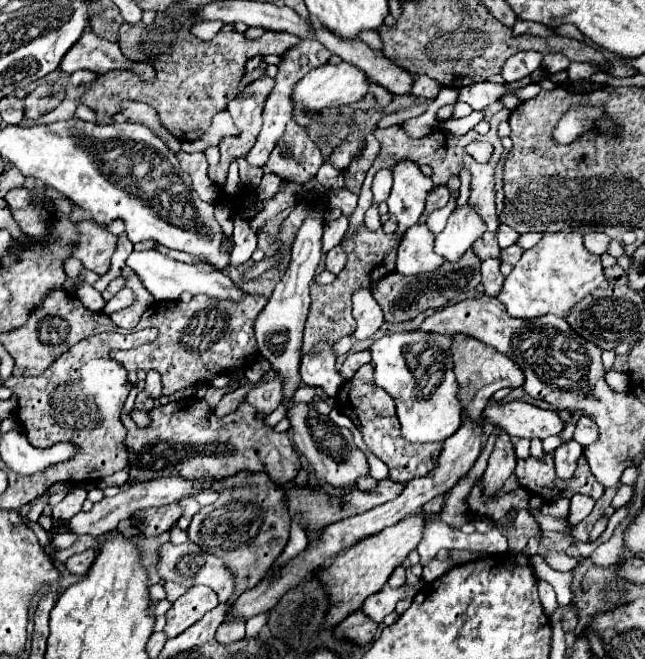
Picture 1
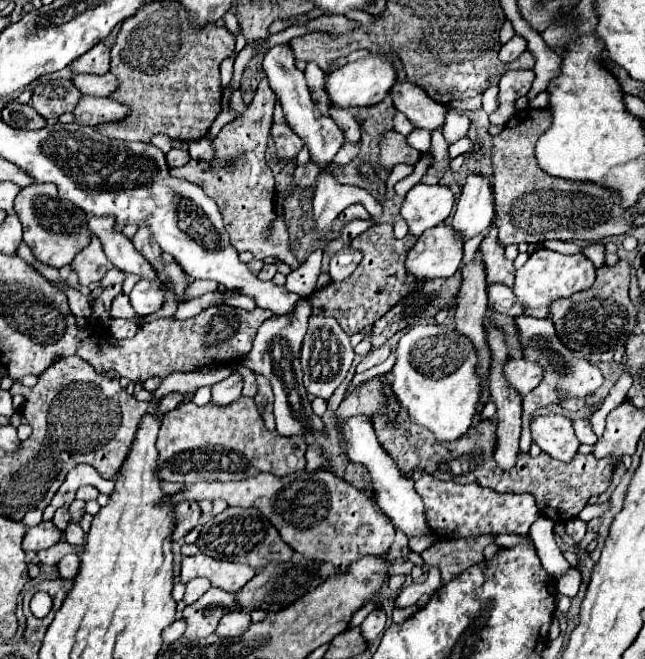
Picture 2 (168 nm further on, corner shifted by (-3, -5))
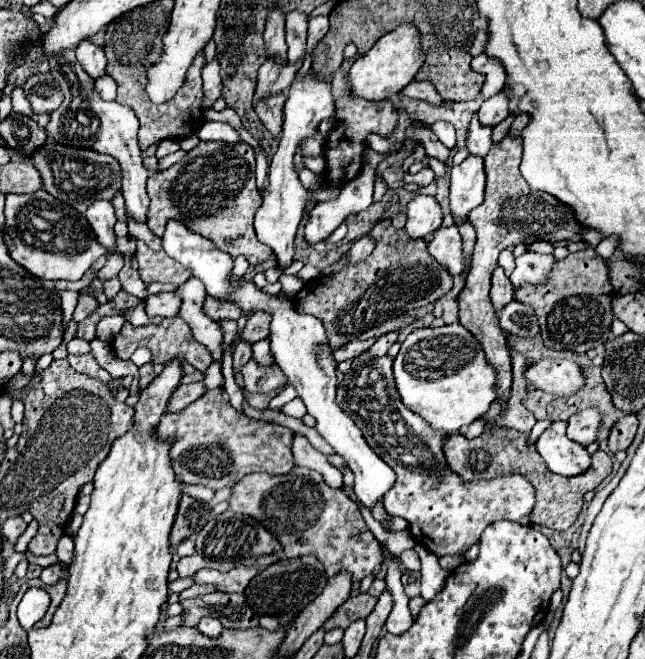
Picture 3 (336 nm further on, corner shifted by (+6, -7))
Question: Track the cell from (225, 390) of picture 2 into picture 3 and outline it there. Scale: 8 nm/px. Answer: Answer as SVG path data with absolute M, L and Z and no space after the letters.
M238 340L234 346L234 370L242 370L242 366L252 358L252 344Z

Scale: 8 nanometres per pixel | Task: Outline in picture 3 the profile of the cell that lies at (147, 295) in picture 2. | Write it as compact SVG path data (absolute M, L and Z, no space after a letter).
M168 292L168 294L156 294L148 296L146 300L146 312L148 316L162 316L162 318L172 318L178 314L182 306L182 296L178 292Z

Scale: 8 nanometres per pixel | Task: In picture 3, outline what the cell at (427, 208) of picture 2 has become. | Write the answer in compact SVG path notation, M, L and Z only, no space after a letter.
M418 194L410 204L408 204L408 222L406 222L406 232L412 238L426 238L432 232L436 232L442 226L442 210L436 198Z

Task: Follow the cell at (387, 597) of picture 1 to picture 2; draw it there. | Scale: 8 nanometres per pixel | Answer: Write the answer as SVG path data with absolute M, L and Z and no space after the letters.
M383 608L373 610L373 612L363 620L361 632L363 632L363 636L367 638L367 642L375 640L375 638L385 630L385 622L387 622L387 614L385 614Z

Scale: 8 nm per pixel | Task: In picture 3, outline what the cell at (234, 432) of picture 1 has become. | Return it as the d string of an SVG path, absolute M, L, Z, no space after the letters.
M214 388L188 408L166 414L158 424L158 436L162 440L174 440L170 458L184 486L200 484L220 490L224 486L234 486L242 476L252 472L288 474L294 468L294 456L290 452L292 430L280 424L252 420L234 410L224 388Z

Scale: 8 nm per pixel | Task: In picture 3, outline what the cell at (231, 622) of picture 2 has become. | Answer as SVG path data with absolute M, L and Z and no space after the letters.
M202 618L198 624L196 624L196 628L198 628L198 632L202 632L204 636L210 636L210 638L214 638L214 636L220 636L220 632L224 630L222 628L222 624L220 624L220 620L216 620L216 618Z

